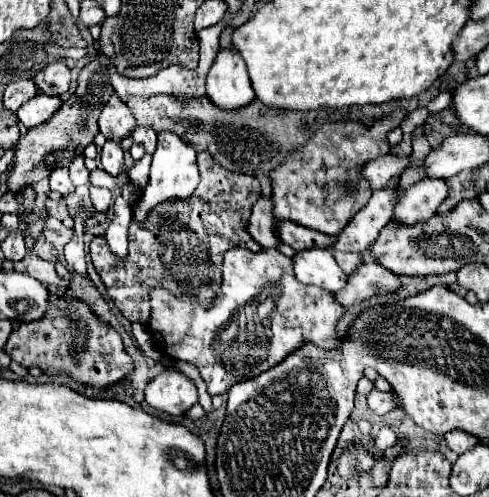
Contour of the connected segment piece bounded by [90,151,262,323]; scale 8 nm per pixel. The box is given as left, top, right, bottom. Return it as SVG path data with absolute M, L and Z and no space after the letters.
M204 151L198 153L198 169L200 169L200 185L190 195L190 199L186 199L186 201L164 201L162 205L158 205L154 209L154 213L150 213L150 217L146 217L146 221L142 225L138 225L138 221L134 221L134 215L132 215L132 221L128 227L128 255L124 261L114 257L114 253L106 245L104 233L92 237L92 241L90 241L92 263L100 275L100 279L104 281L108 295L114 299L116 307L120 309L120 313L128 321L142 321L142 323L148 321L148 317L150 317L148 293L156 285L168 289L178 299L186 299L186 301L194 301L194 303L212 301L216 297L216 293L220 289L220 281L222 281L222 255L228 249L238 247L238 245L248 247L252 251L262 249L244 229L248 223L252 205L260 199L260 183L250 175L230 173L230 171L222 169Z

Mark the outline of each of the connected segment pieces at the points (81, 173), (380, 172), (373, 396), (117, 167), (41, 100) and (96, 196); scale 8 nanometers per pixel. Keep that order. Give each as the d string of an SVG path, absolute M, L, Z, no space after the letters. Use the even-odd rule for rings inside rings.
M76 157L70 163L70 179L74 185L86 185L88 183L88 169L84 167L84 157Z
M388 153L384 157L378 157L376 161L370 161L364 167L362 175L370 181L372 189L382 189L388 185L388 181L394 175L402 175L406 171L408 161L410 161L410 157L396 157L396 155Z
M372 389L366 399L368 399L368 407L376 415L386 415L392 409L392 395L390 393L380 393L378 389Z
M106 141L100 153L100 163L102 163L102 169L108 171L110 175L122 173L124 171L124 151L120 149L120 143Z
M38 95L32 97L30 101L26 101L26 105L22 105L16 115L20 119L22 125L26 127L36 127L44 121L48 121L62 105L60 97L48 97L48 95Z
M90 187L90 197L92 197L92 205L96 211L108 211L110 207L110 201L112 201L112 195L108 189L104 187Z

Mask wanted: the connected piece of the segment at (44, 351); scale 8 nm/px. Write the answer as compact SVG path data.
M66 297L64 307L48 301L44 317L20 323L6 341L4 351L24 367L38 365L44 375L68 375L94 389L108 389L134 373L134 363L124 351L124 343L108 323L104 323L82 299Z

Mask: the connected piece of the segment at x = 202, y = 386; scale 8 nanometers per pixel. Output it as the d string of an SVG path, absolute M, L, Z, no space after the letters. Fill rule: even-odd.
M198 375L198 381L194 381L196 387L198 387L198 403L204 407L204 411L212 411L212 399L210 399L210 393L206 391L206 383L204 379Z

